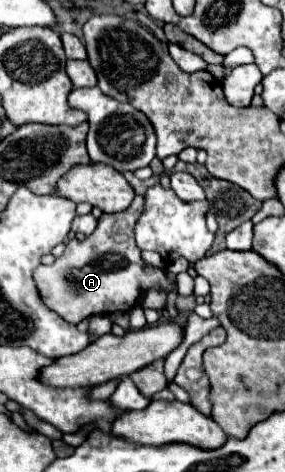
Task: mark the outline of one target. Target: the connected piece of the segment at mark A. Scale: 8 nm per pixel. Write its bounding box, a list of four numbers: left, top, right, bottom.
[35,196,167,324]

